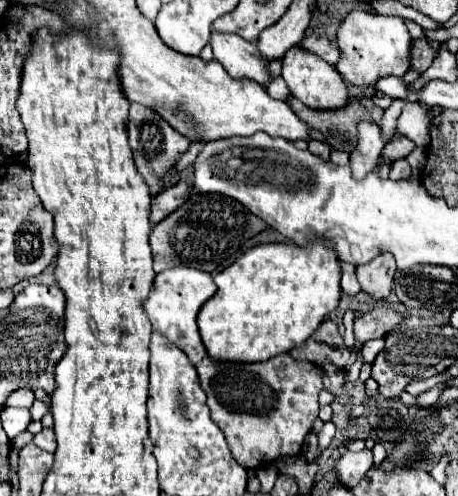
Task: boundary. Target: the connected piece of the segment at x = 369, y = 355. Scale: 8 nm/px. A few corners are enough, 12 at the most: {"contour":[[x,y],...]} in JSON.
{"contour":[[384,339],[362,345],[362,361],[372,363],[382,349]]}

